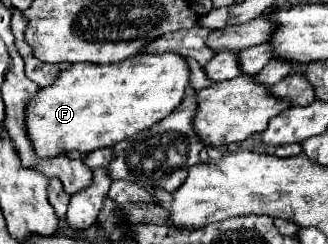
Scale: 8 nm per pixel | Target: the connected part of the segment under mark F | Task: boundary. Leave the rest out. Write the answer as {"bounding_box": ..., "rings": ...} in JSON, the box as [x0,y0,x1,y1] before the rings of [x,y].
{"bounding_box":[25,55,189,159],"rings":[[[135,55],[125,59],[123,63],[109,63],[105,67],[97,67],[95,63],[77,63],[69,69],[61,71],[51,87],[43,87],[25,107],[25,129],[33,143],[37,157],[51,159],[61,153],[79,151],[83,155],[113,147],[121,139],[133,137],[153,123],[165,119],[171,111],[175,111],[185,95],[189,85],[189,65],[179,55]]]}

